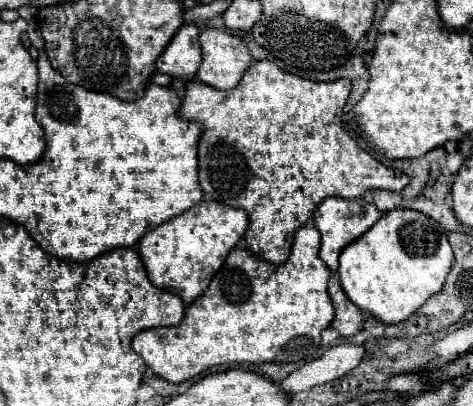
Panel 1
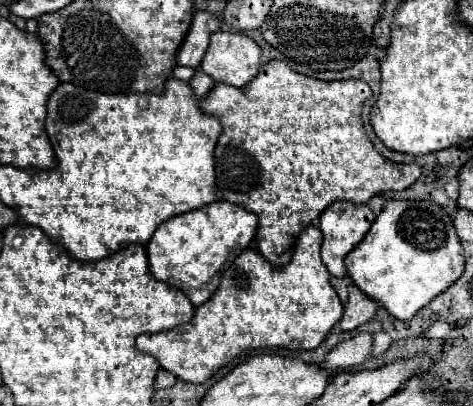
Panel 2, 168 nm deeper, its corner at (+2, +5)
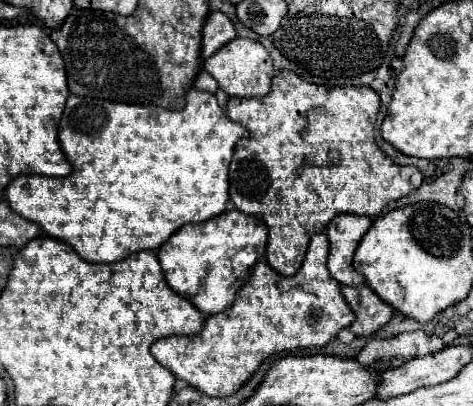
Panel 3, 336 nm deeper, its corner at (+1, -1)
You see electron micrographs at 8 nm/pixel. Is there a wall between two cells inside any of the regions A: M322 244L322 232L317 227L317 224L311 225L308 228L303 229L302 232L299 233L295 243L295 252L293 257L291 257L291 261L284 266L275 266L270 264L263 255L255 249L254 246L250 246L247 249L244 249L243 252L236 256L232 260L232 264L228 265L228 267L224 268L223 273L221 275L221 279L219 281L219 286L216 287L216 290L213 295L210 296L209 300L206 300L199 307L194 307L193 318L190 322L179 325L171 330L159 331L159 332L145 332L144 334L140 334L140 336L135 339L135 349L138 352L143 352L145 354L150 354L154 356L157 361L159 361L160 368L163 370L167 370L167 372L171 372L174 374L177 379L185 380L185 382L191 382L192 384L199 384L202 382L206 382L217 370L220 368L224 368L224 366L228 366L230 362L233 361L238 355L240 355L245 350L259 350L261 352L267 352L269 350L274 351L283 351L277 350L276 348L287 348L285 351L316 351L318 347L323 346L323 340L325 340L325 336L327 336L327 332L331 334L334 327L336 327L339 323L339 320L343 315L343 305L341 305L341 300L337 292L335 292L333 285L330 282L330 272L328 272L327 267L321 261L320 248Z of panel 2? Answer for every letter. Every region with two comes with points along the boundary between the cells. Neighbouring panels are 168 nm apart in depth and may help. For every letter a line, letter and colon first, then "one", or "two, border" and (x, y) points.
A: one

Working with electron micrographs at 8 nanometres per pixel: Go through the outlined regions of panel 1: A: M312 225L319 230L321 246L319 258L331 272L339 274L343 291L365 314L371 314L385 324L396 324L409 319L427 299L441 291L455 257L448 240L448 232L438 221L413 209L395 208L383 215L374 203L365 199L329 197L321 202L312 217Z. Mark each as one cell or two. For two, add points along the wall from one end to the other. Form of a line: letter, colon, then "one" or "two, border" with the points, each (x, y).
A: two, border (382, 215), (340, 253), (338, 256), (337, 272)

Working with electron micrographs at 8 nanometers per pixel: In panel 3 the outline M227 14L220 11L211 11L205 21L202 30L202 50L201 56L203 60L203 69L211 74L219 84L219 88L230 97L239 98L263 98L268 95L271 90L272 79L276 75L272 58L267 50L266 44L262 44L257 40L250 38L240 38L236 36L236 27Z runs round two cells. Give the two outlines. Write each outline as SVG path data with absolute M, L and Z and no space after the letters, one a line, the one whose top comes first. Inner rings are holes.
M220 11L210 12L202 30L202 60L206 60L227 42L237 37L236 27L230 20L227 14Z
M236 37L227 42L212 56L203 60L203 69L211 74L219 84L219 88L230 97L263 98L271 90L272 79L276 75L272 58L266 44L250 38Z

